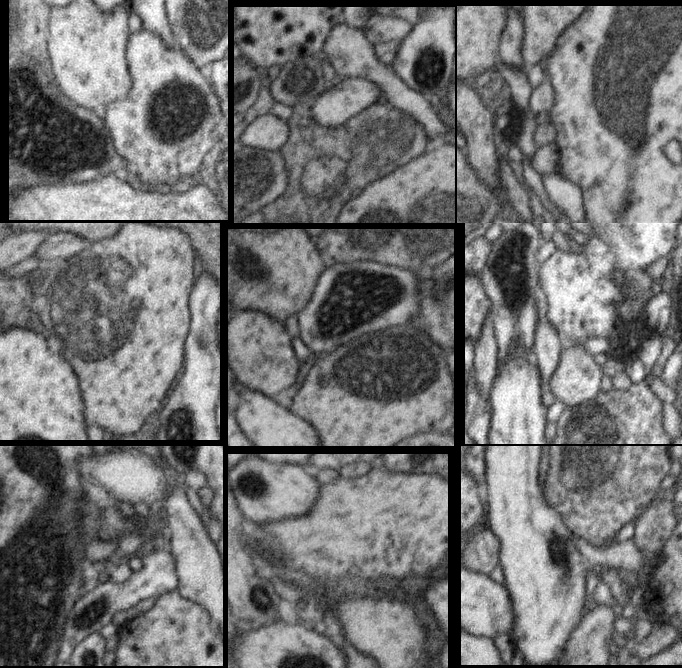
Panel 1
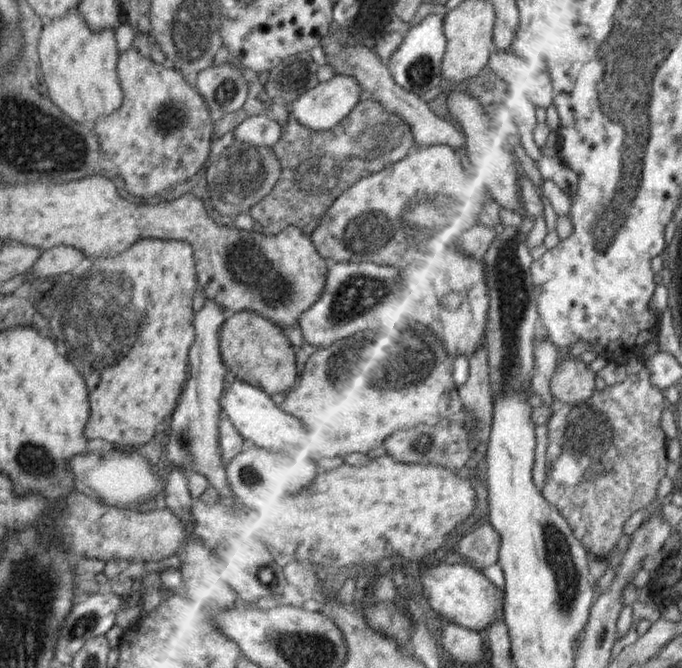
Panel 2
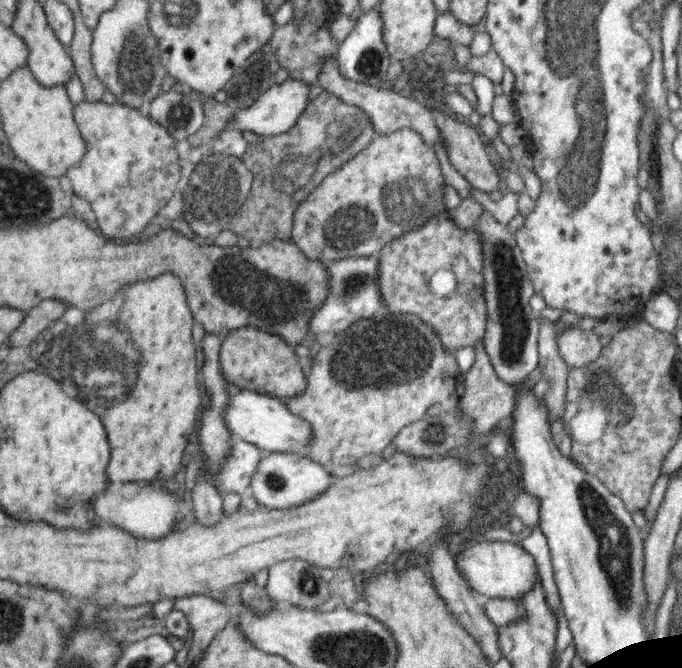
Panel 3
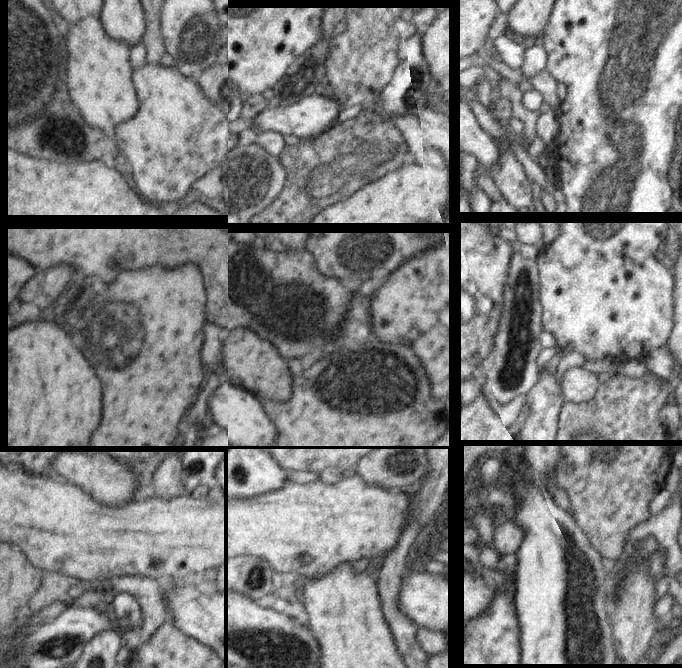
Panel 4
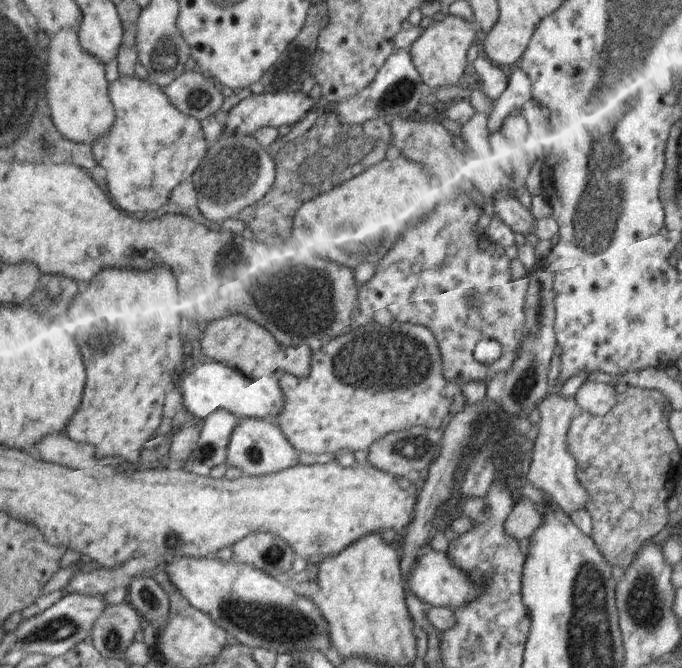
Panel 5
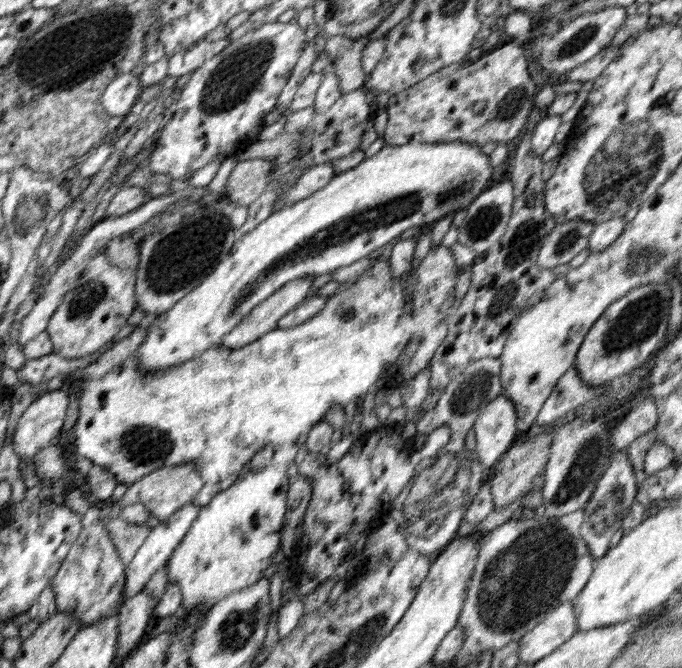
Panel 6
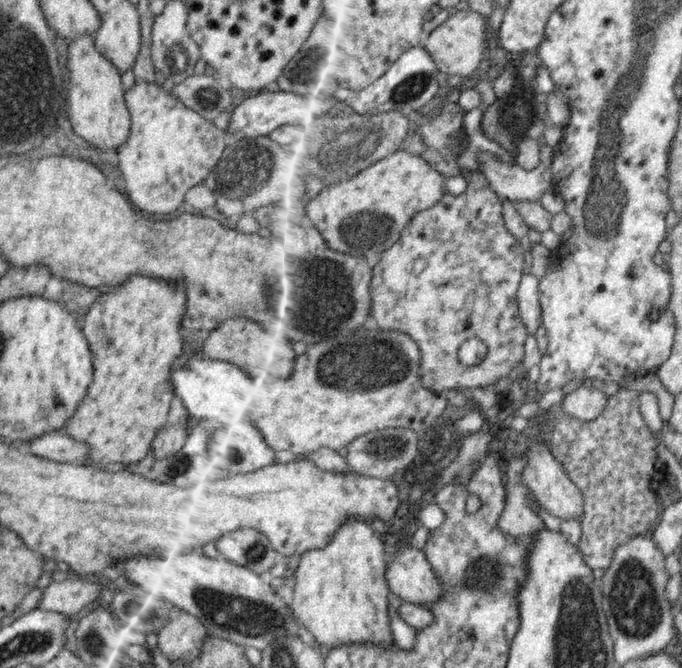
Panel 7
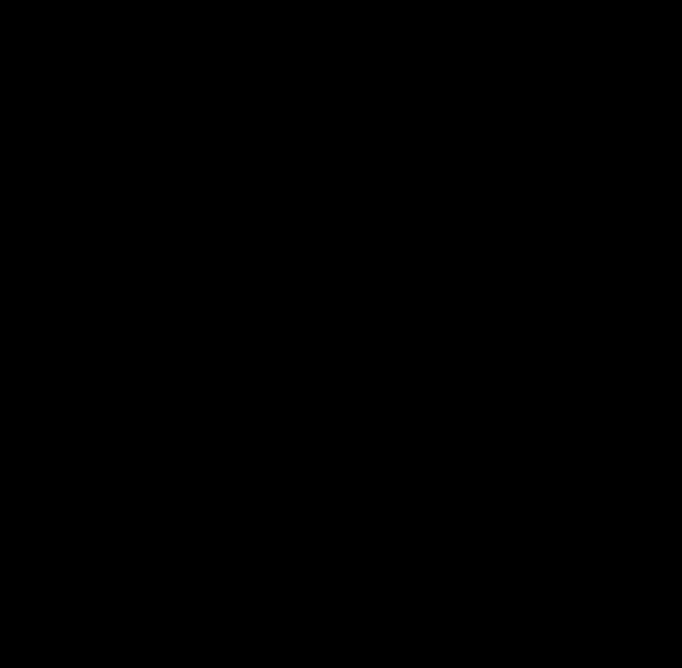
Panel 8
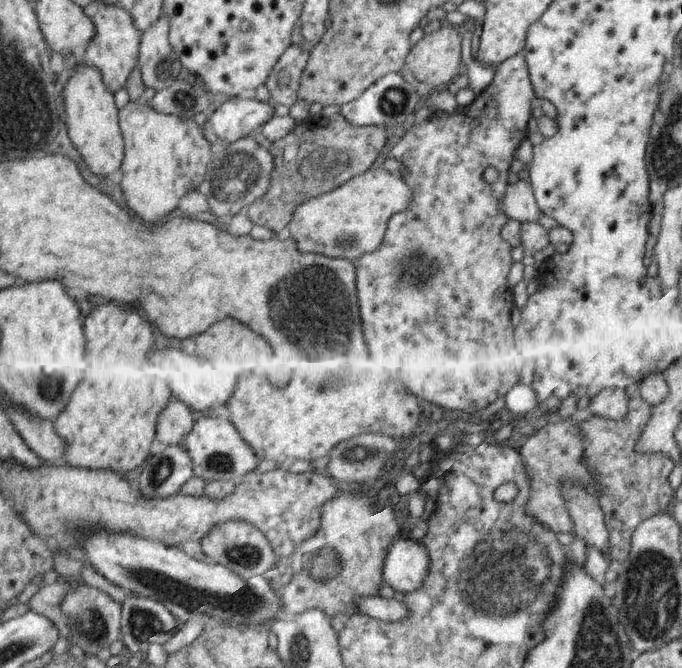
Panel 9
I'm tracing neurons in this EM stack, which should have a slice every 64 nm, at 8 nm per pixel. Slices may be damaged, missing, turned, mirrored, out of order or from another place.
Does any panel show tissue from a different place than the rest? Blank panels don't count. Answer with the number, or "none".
6

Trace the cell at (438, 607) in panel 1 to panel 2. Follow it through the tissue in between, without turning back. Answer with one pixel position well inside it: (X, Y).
(460, 592)

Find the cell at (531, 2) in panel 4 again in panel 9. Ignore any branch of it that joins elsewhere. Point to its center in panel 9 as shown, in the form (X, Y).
(515, 6)

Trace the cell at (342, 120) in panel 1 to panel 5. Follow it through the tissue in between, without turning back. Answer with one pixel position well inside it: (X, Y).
(273, 110)

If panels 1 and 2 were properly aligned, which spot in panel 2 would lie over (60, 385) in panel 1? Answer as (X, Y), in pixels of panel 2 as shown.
(65, 396)

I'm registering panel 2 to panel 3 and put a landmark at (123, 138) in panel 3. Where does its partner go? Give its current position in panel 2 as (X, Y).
(162, 105)

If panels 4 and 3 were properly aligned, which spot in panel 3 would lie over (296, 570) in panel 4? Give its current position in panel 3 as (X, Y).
(344, 563)

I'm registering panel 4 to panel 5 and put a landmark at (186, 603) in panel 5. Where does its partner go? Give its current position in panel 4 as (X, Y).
(169, 623)

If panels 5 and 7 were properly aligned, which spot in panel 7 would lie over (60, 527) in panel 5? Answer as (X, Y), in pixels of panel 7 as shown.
(42, 538)

